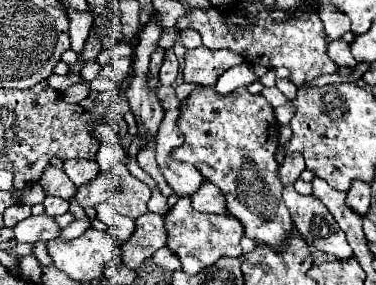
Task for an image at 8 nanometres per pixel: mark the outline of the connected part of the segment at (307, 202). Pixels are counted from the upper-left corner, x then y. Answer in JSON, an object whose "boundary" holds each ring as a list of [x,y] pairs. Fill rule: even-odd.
{"boundary":[[[292,185],[284,189],[284,203],[290,209],[296,231],[304,237],[310,249],[330,253],[338,259],[352,255],[352,247],[344,231],[338,227],[338,223],[334,223],[326,205],[314,197],[296,193]]]}

